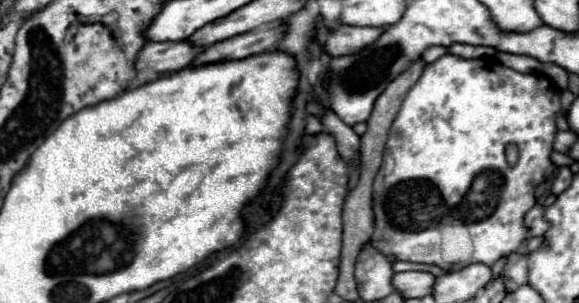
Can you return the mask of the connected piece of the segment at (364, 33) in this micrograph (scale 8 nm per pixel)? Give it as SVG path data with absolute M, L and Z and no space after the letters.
M339 25L335 27L327 37L327 53L331 57L341 55L353 55L353 51L361 51L361 47L369 47L377 35L381 35L385 27L351 27L351 25Z

